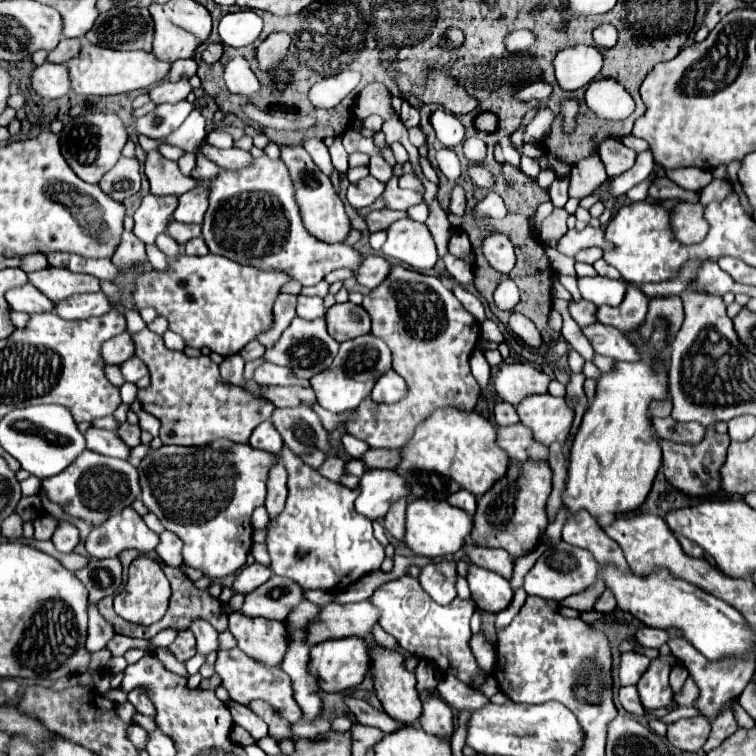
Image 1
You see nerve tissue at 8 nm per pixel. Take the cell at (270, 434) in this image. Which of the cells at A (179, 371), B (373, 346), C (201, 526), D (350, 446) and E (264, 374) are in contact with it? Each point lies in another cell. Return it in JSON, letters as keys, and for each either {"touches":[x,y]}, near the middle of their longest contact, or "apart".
{"A":{"touches":[254,429]},"B":"apart","C":{"touches":[262,450]},"D":"apart","E":"apart"}

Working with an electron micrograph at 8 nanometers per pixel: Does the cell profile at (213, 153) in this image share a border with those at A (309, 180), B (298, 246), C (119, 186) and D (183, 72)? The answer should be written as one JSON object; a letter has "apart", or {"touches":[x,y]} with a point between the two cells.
{"A":"apart","B":{"touches":[237,169]},"C":"apart","D":"apart"}

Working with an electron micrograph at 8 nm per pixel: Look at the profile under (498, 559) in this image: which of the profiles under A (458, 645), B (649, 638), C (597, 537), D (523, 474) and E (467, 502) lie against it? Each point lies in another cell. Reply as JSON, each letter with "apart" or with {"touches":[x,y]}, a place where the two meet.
{"A":"apart","B":"apart","C":"apart","D":{"touches":[491,547]},"E":"apart"}

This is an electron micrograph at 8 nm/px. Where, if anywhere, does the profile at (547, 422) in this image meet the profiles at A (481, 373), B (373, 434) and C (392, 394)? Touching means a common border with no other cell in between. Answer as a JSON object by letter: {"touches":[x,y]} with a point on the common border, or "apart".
{"A":"apart","B":"apart","C":"apart"}

